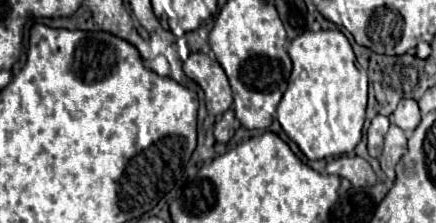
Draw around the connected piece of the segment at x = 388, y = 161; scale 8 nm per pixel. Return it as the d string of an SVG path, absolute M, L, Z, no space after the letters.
M391 125L389 133L387 133L387 137L385 137L383 155L379 157L381 169L385 171L385 175L387 175L391 181L395 181L395 171L393 171L393 169L395 169L397 161L399 161L405 153L407 153L407 137L405 137L405 133L403 133L399 127Z

